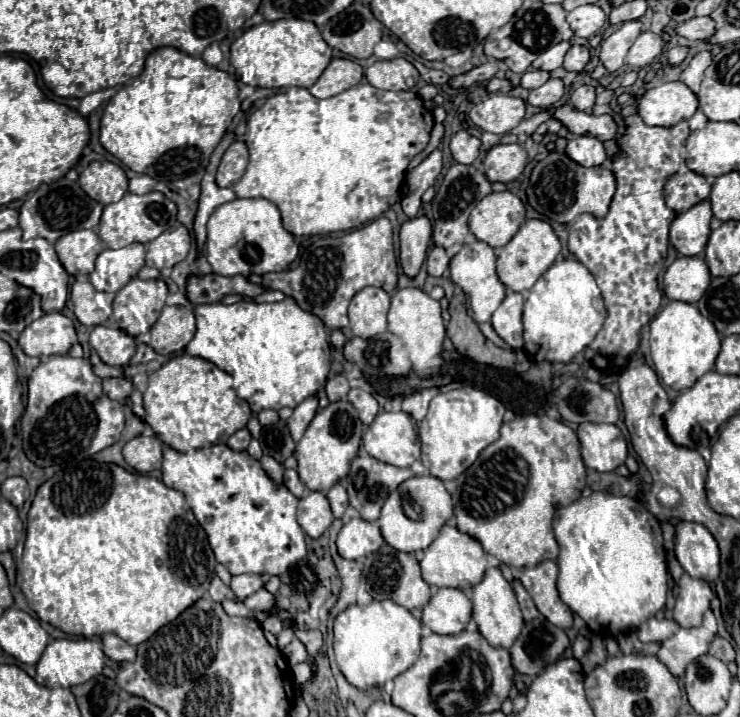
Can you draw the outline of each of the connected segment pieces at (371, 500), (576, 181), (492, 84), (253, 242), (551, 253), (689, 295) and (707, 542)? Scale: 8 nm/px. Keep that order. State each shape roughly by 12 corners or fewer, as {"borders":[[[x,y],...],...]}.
{"borders":[[[354,459],[346,477],[350,507],[376,521],[410,469]],[[552,151],[530,175],[530,205],[556,223],[602,219],[616,183]],[[494,77],[486,83],[488,93],[510,93],[508,79]],[[234,199],[208,219],[218,275],[286,271],[294,237],[268,199]],[[528,219],[498,253],[498,279],[528,291],[554,263],[560,241]],[[702,255],[678,257],[664,295],[696,303],[710,285]],[[680,521],[676,559],[688,575],[714,582],[720,553],[700,523]]]}

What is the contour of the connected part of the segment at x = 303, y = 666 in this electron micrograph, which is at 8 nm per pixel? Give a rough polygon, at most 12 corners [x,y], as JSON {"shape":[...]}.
{"shape":[[308,663],[292,667],[296,683],[302,685],[310,679],[312,669]]}

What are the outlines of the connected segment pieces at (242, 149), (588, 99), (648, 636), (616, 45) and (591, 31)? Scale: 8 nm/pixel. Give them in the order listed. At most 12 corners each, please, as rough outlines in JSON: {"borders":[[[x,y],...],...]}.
{"borders":[[[234,141],[218,167],[218,187],[232,187],[246,169],[248,149]],[[582,85],[570,95],[570,103],[578,111],[594,105],[592,85]],[[648,619],[648,627],[638,627],[644,643],[664,641],[678,625],[668,619]],[[626,21],[600,47],[608,73],[622,69],[628,49],[642,33],[640,21]],[[580,5],[566,21],[576,37],[602,29],[606,15],[598,5]]]}

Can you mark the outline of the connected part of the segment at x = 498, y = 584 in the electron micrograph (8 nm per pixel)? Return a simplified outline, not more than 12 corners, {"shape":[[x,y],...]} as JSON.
{"shape":[[490,567],[474,587],[472,619],[510,649],[524,619],[510,583]]}

